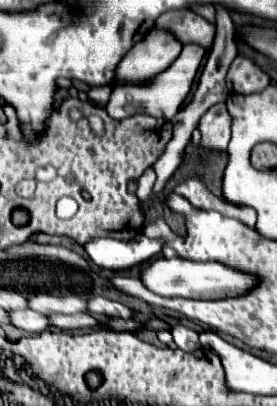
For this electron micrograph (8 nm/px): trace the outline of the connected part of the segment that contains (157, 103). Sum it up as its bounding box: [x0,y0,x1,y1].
[105,44,206,121]

